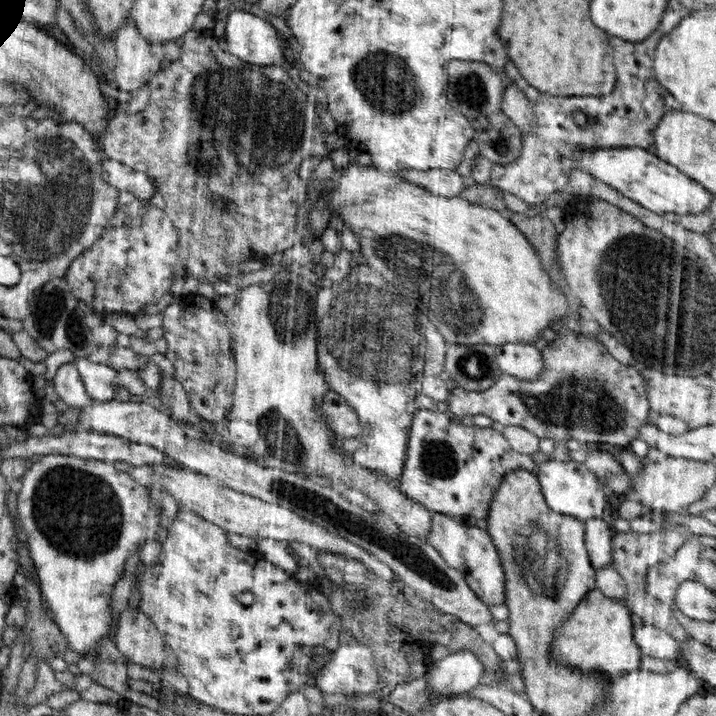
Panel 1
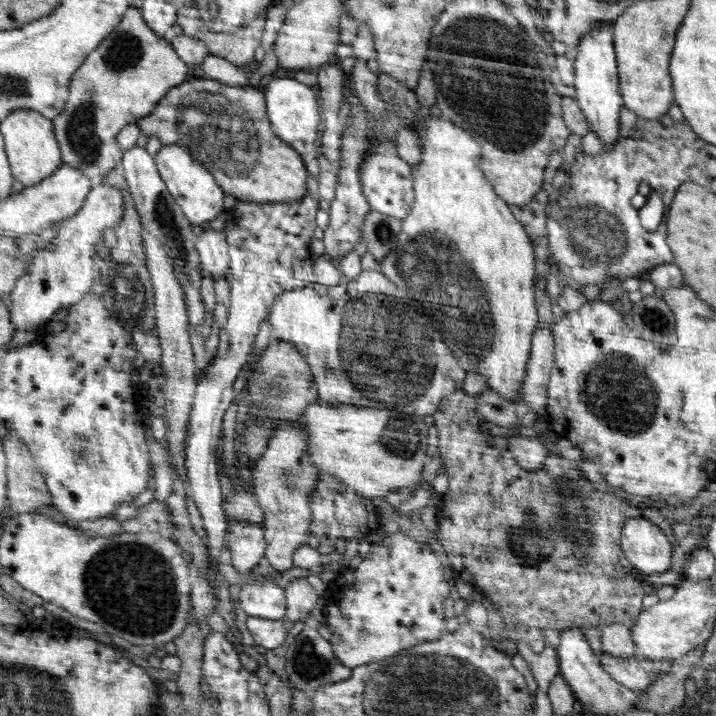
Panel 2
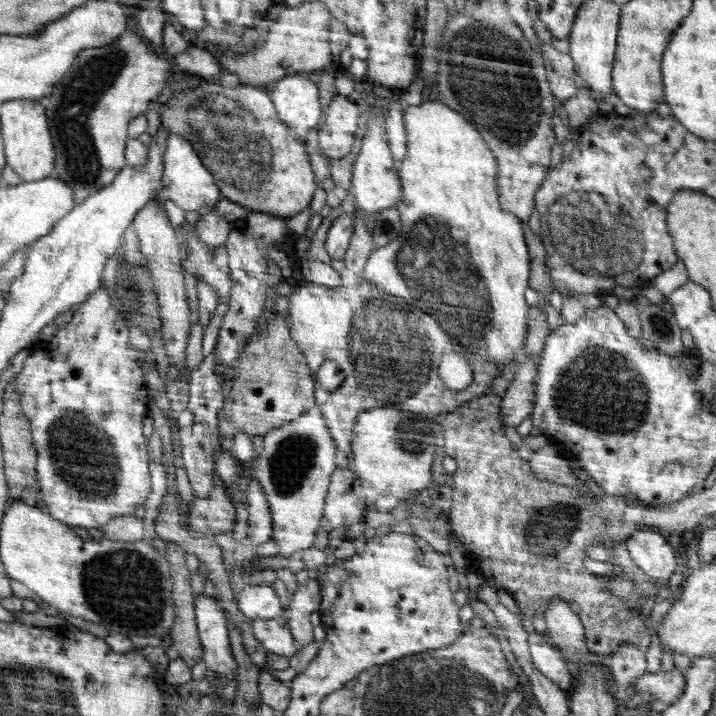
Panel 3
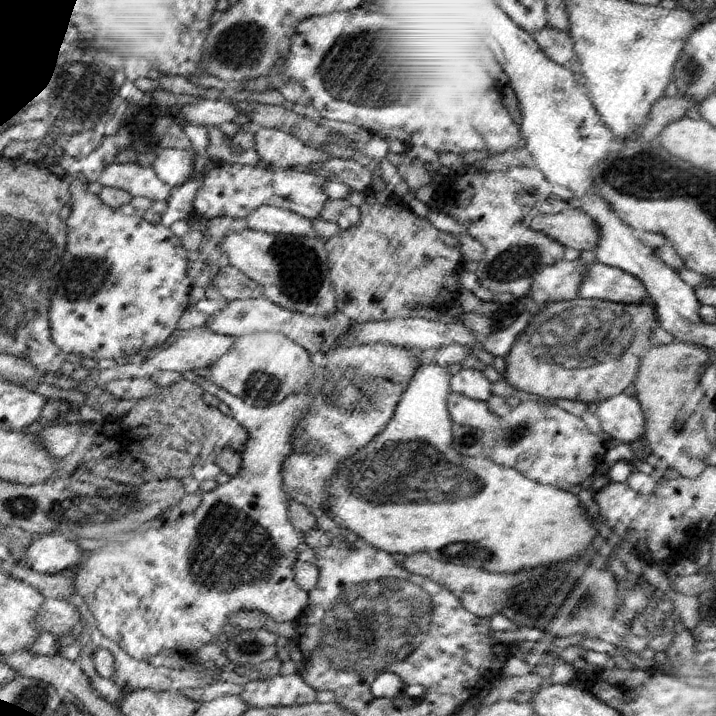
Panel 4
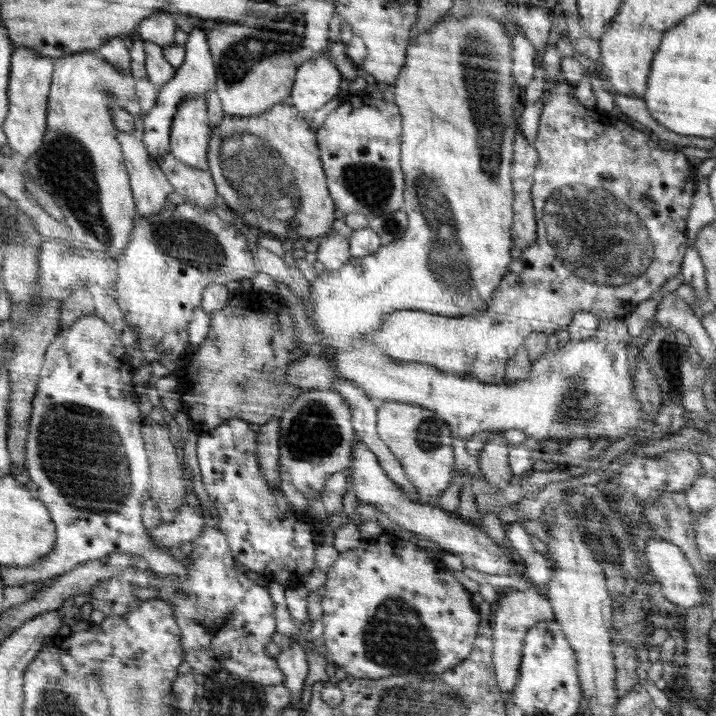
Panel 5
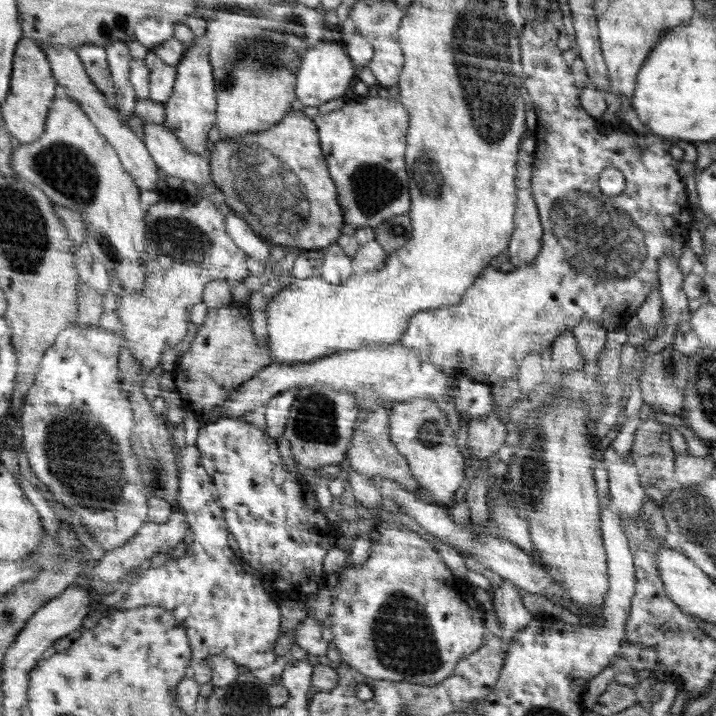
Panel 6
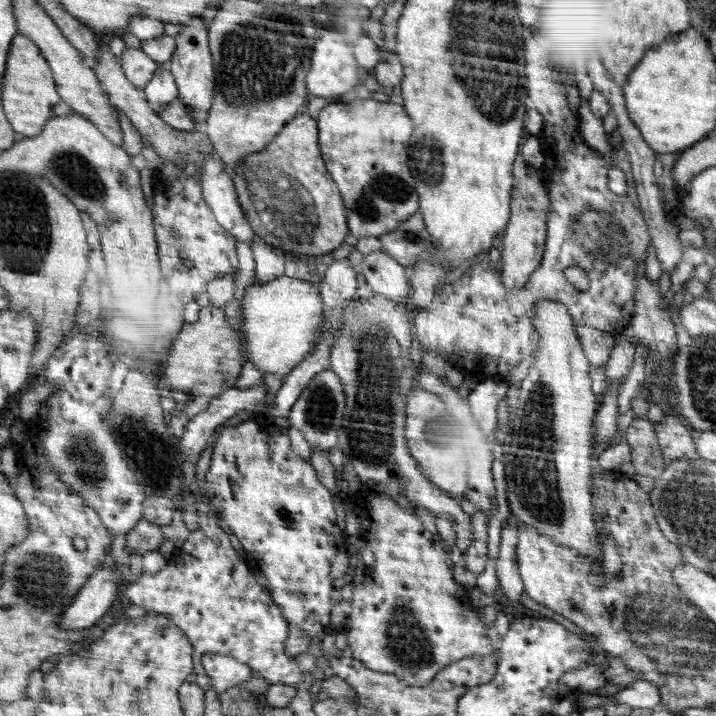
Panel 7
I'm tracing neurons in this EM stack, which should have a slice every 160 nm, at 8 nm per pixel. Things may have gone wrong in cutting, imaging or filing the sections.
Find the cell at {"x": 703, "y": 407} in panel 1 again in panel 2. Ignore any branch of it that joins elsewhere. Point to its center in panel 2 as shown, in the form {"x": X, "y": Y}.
{"x": 400, "y": 1}

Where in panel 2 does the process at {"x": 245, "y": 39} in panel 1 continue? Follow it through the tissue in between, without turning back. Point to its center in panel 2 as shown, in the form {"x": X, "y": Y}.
{"x": 647, "y": 550}

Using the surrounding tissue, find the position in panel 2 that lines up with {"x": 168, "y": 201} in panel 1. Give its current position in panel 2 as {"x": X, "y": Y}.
{"x": 462, "y": 581}

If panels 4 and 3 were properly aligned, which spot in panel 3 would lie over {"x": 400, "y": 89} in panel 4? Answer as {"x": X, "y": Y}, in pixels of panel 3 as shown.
{"x": 95, "y": 429}

